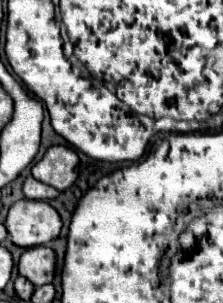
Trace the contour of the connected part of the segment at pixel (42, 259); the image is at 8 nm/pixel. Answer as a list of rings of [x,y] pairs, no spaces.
[[[46,246],[26,250],[18,262],[18,272],[34,286],[52,282],[56,274],[56,252]]]

